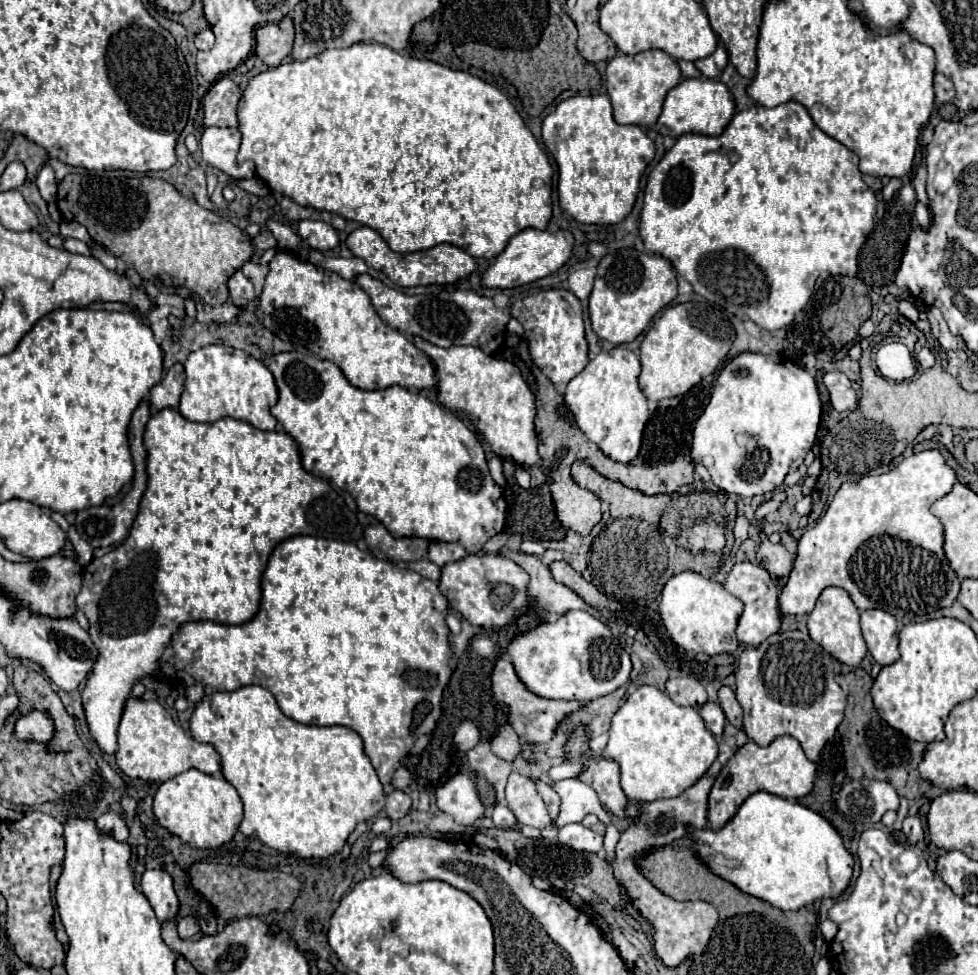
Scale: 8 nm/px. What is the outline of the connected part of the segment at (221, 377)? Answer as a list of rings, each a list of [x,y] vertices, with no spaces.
[[[205,346],[189,354],[185,362],[185,390],[177,408],[185,420],[215,422],[229,416],[259,430],[275,430],[277,420],[269,412],[275,402],[277,386],[261,360],[227,346]]]

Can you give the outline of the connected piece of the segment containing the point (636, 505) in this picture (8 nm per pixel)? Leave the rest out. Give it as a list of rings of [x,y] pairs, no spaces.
[[[575,462],[571,466],[571,476],[581,488],[587,488],[601,500],[607,500],[611,504],[611,518],[615,520],[629,518],[643,520],[645,524],[659,524],[661,514],[671,500],[671,496],[647,496],[615,480],[607,480],[585,462]]]

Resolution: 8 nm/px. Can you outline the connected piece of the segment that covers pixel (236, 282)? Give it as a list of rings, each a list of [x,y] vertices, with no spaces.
[[[237,270],[237,272],[229,278],[229,294],[231,294],[231,300],[235,302],[235,306],[239,306],[239,308],[247,306],[247,304],[255,298],[253,284],[251,284],[251,280],[247,280],[247,278],[243,276],[241,270]]]

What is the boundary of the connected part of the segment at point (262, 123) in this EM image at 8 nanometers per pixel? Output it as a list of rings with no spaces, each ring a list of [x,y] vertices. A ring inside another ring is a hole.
[[[353,44],[349,48],[325,50],[305,62],[287,62],[259,76],[251,78],[243,98],[239,100],[239,130],[243,134],[239,158],[253,160],[257,176],[273,190],[293,198],[297,204],[315,210],[327,210],[347,220],[355,220],[363,226],[377,230],[389,248],[399,254],[421,252],[437,244],[453,244],[463,248],[473,258],[495,258],[499,256],[509,240],[525,228],[545,230],[551,220],[551,176],[553,168],[545,150],[537,144],[523,118],[517,114],[513,104],[491,84],[469,72],[451,70],[437,62],[415,58],[406,50],[396,52],[383,44]]]

